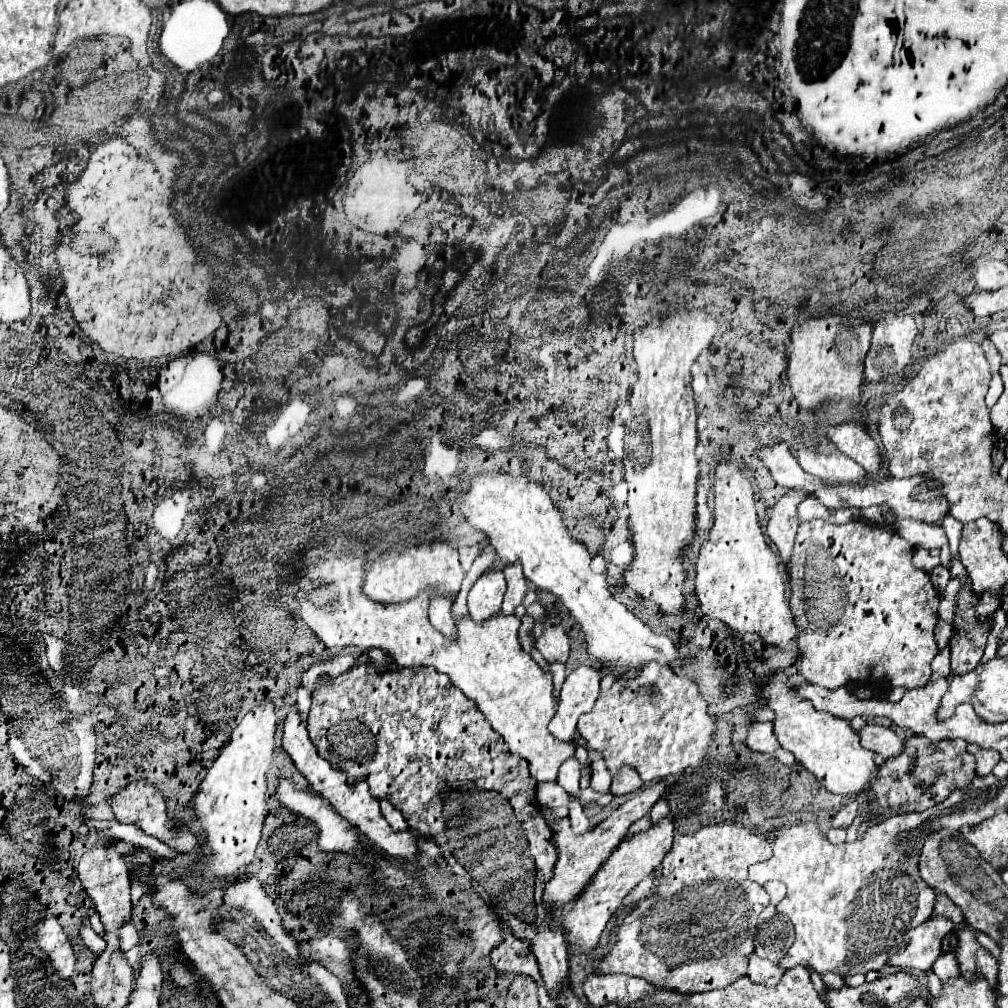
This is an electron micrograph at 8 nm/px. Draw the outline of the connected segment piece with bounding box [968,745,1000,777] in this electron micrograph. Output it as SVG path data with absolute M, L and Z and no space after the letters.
M968 745L968 751L976 759L976 775L980 775L980 777L988 775L994 769L994 765L1000 761L998 751L986 751L986 749L980 749L974 745Z

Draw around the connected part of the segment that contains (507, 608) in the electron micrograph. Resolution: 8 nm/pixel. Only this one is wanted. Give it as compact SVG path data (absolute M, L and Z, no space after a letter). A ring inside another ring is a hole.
M508 565L506 571L504 571L504 575L506 575L508 589L506 589L506 599L502 603L502 613L504 615L514 615L514 609L518 605L522 605L522 601L524 601L528 585L526 585L526 579L522 575L522 567Z

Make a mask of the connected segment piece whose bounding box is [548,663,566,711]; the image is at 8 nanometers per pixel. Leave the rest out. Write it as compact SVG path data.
M549 663L548 668L553 675L554 696L557 699L557 705L555 707L555 711L557 711L560 689L561 689L561 686L562 686L565 678L566 678L565 665L563 663Z

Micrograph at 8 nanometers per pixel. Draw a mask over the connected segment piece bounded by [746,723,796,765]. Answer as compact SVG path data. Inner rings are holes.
M752 723L750 731L746 735L746 745L754 751L762 751L762 753L776 757L784 765L796 763L796 757L780 747L778 739L774 737L774 725L772 723Z

